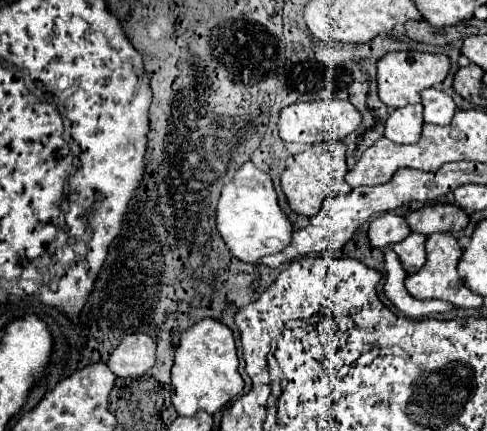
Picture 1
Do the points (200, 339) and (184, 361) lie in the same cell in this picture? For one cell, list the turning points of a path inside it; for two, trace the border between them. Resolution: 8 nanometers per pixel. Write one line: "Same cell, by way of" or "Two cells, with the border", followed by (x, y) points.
Same cell, by way of (185, 347)

